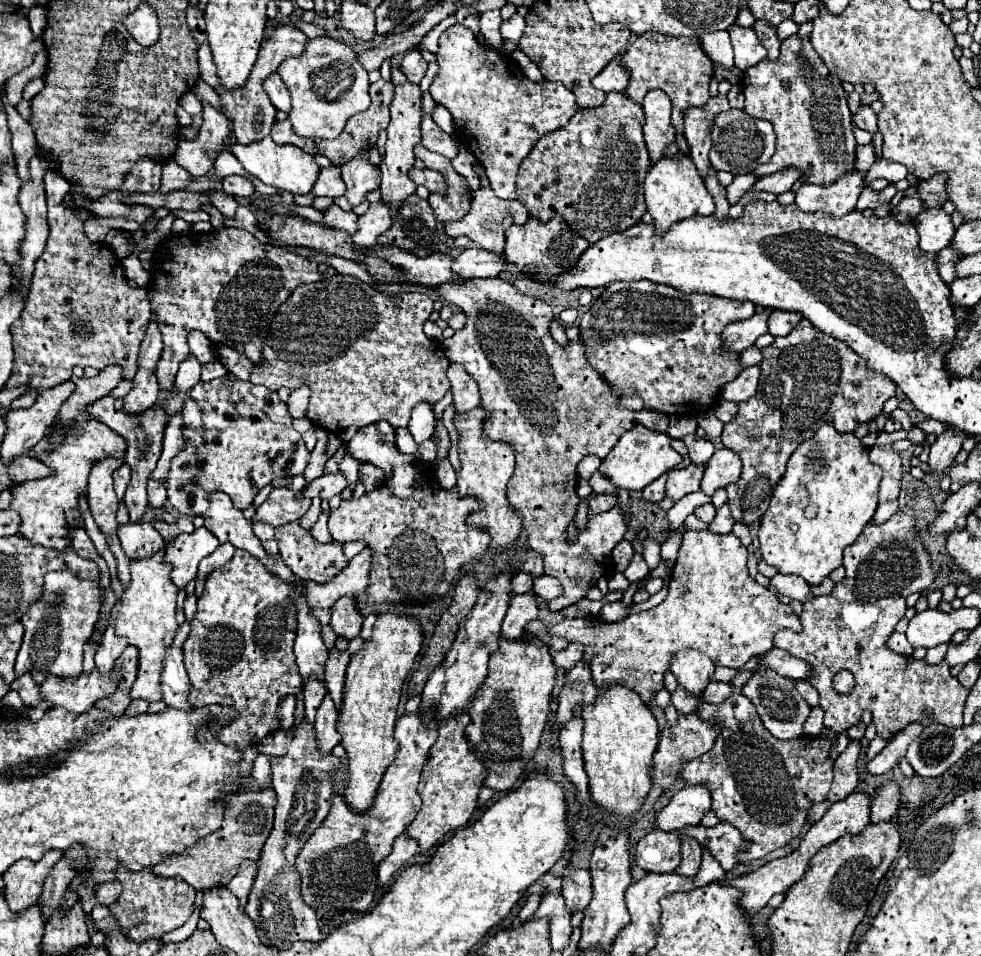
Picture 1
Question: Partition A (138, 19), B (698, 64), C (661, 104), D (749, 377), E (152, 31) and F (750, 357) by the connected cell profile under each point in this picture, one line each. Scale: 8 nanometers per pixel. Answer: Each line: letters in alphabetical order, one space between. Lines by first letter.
A E
B
C
D
F

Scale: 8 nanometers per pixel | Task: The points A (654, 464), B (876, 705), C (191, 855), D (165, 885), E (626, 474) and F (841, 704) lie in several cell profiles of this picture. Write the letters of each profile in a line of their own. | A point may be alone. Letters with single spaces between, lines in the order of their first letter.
A E
B F
C
D

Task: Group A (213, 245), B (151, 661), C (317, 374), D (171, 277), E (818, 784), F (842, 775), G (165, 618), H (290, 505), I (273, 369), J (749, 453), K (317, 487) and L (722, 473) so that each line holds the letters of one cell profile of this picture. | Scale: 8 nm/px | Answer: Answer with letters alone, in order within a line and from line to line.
A D
B G
C I
E
F
H
J
K
L

